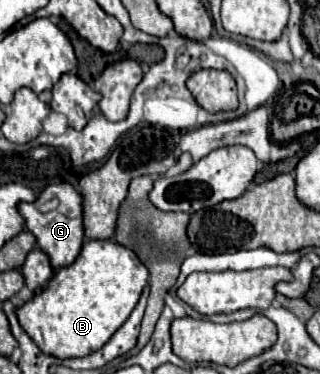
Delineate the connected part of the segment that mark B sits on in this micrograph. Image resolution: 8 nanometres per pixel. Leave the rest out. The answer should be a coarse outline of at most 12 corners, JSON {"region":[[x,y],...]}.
{"region":[[115,241],[17,311],[53,357],[101,349],[135,309],[149,271]]}

